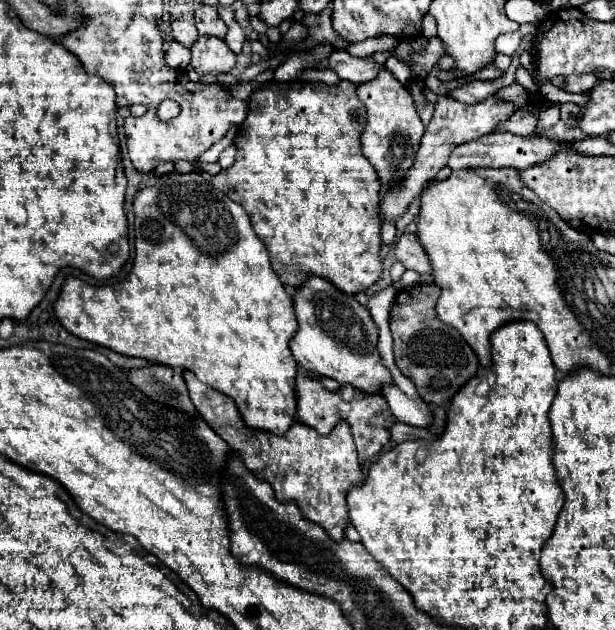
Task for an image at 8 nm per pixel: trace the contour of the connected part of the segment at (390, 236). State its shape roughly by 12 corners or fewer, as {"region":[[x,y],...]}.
{"region":[[384,222],[381,228],[382,245],[396,240],[395,224]]}

